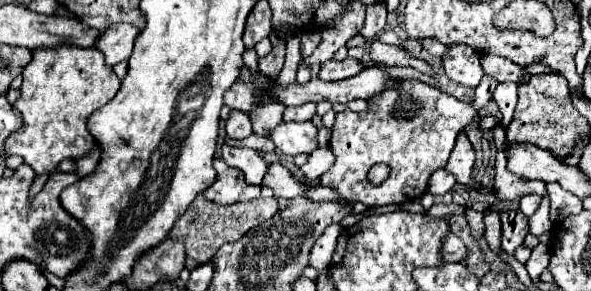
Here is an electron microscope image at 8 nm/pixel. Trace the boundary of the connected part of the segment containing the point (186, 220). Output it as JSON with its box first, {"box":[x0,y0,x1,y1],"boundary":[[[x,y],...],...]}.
{"box":[169,193,279,263],"boundary":[[[199,193],[195,197],[195,201],[187,207],[187,211],[181,215],[181,219],[173,225],[173,229],[169,233],[169,239],[181,239],[185,243],[187,257],[195,259],[197,263],[205,263],[215,255],[215,251],[223,243],[239,241],[249,229],[257,227],[261,221],[271,219],[277,211],[279,211],[279,201],[275,197],[269,197],[269,199],[259,197],[259,199],[253,199],[253,201],[247,201],[247,203],[217,205],[209,199],[205,199],[203,193]]]}

